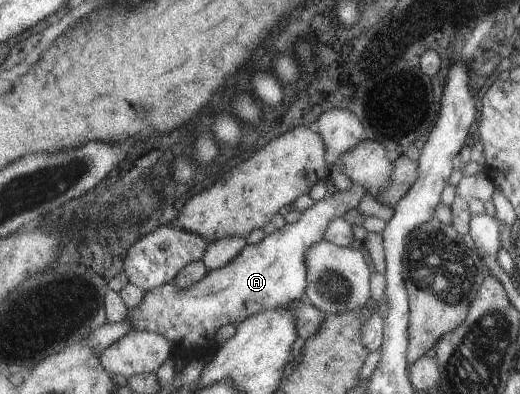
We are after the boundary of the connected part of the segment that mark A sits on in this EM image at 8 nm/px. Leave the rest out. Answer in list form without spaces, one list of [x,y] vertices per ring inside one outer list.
[[[354,184],[349,191],[337,191],[331,196],[326,194],[303,211],[299,221],[265,235],[258,244],[247,245],[233,262],[211,270],[197,285],[179,289],[172,282],[147,292],[143,303],[129,313],[135,330],[163,335],[171,344],[181,345],[181,349],[197,351],[199,347],[209,345],[216,330],[223,325],[230,323],[237,327],[245,319],[253,318],[253,315],[267,311],[269,307],[287,306],[306,298],[308,251],[325,240],[325,230],[333,219],[345,217],[349,210],[359,207],[366,192],[365,186]]]

